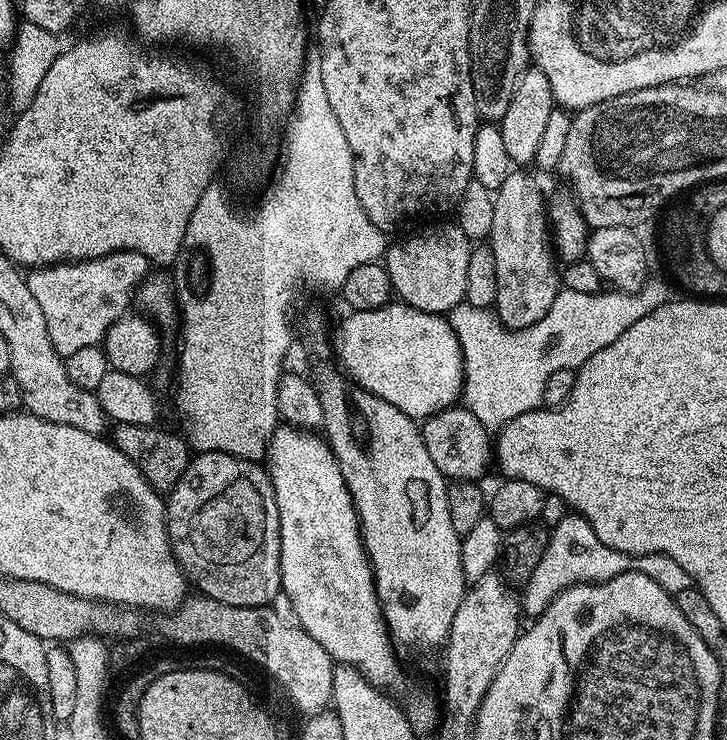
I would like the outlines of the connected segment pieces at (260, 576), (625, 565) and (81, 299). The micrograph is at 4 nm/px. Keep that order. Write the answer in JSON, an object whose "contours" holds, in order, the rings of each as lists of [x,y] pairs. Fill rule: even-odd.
{"contours":[[[[221,452],[193,455],[180,481],[167,493],[166,515],[172,553],[197,593],[226,606],[247,608],[271,605],[272,599],[281,595],[278,502],[274,498],[267,471],[257,461],[243,460]]],[[[568,514],[557,525],[550,528],[546,554],[542,554],[538,566],[534,566],[534,574],[522,585],[522,612],[525,617],[541,616],[550,606],[550,602],[559,592],[575,584],[601,584],[604,580],[618,578],[618,574],[641,572],[654,578],[671,596],[679,597],[680,592],[693,587],[690,574],[674,562],[666,554],[642,554],[631,556],[625,552],[614,550],[594,534],[594,526],[590,526],[587,518],[579,514]]],[[[111,252],[93,260],[37,266],[27,273],[30,294],[46,317],[50,342],[62,357],[85,346],[103,345],[107,331],[129,311],[134,290],[150,274],[150,262],[137,252]],[[129,304],[129,308],[128,308]]]]}

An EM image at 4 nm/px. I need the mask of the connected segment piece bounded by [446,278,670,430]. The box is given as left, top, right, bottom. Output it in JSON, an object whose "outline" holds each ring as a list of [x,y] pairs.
{"outline":[[[656,278],[648,279],[639,292],[601,290],[594,294],[578,294],[578,290],[561,287],[550,310],[538,322],[525,329],[514,330],[507,328],[492,308],[470,306],[466,302],[454,306],[447,313],[446,319],[458,338],[464,359],[463,407],[469,408],[484,428],[505,428],[514,418],[535,412],[543,405],[546,378],[550,378],[550,374],[567,368],[579,370],[591,356],[598,354],[598,350],[606,350],[606,346],[610,346],[614,338],[622,338],[622,334],[626,334],[626,330],[630,330],[634,322],[646,318],[662,304],[669,303],[669,300],[667,286]]]}

